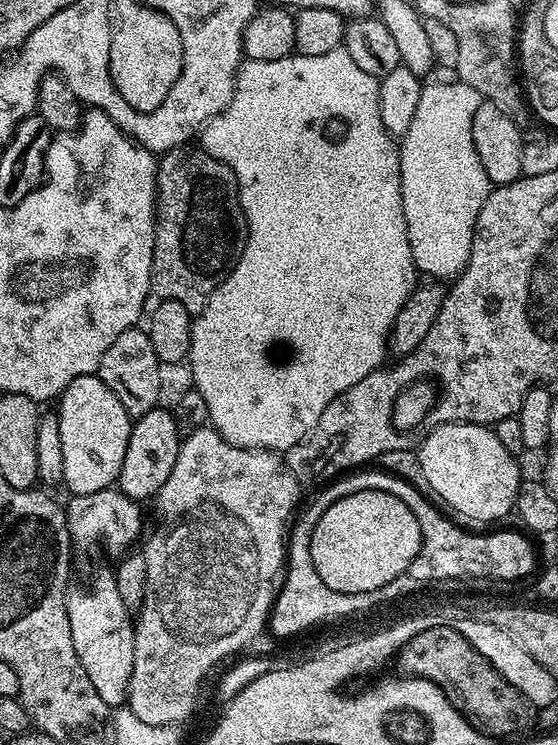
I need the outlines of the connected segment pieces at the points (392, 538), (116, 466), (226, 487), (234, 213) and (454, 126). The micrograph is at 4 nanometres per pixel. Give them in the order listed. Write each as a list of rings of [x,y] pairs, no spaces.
[[[362,490],[358,494],[338,498],[338,502],[318,518],[318,526],[314,526],[314,534],[310,538],[310,558],[314,558],[318,578],[322,578],[331,590],[342,594],[362,594],[378,590],[402,575],[414,562],[421,543],[422,530],[414,518],[414,510],[410,510],[402,498],[394,498],[394,494],[382,490]]]
[[[95,374],[74,378],[74,382],[70,382],[70,386],[66,386],[64,393],[58,397],[59,404],[58,430],[62,433],[63,487],[69,488],[72,496],[85,496],[113,487],[122,470],[122,458],[126,458],[126,442],[130,442],[130,430],[134,423],[133,417],[126,414],[126,406],[118,402],[118,397],[110,391],[110,386],[106,386],[106,382],[102,382]]]
[[[211,426],[196,428],[189,436],[187,433],[181,439],[178,462],[174,462],[174,470],[170,470],[170,478],[166,478],[162,490],[158,490],[154,497],[156,529],[152,533],[151,531],[147,533],[148,541],[146,541],[146,536],[143,541],[145,544],[142,544],[142,551],[146,558],[146,598],[134,620],[136,629],[134,670],[130,674],[127,711],[138,714],[138,718],[142,718],[142,722],[150,722],[150,726],[166,726],[167,728],[180,726],[183,720],[191,718],[192,711],[196,708],[196,695],[200,692],[200,683],[207,678],[208,671],[215,664],[222,663],[227,656],[234,655],[239,648],[246,647],[263,628],[265,631],[270,620],[272,603],[276,601],[278,585],[281,583],[282,573],[286,567],[286,541],[290,531],[290,521],[301,503],[300,492],[302,492],[302,485],[288,473],[283,459],[268,448],[234,446],[226,442],[226,438],[222,438]]]
[[[181,146],[179,148],[171,148],[169,152],[163,153],[159,157],[156,169],[156,233],[154,234],[154,258],[152,259],[152,292],[155,295],[158,294],[157,297],[160,300],[182,302],[182,306],[186,306],[186,310],[193,314],[202,311],[210,298],[210,294],[214,294],[214,290],[218,285],[234,270],[238,258],[242,258],[247,241],[248,223],[242,210],[238,182],[230,170],[230,166],[218,162],[218,158],[206,154],[204,149],[199,146]]]
[[[459,82],[425,83],[420,90],[418,107],[414,109],[414,119],[410,122],[410,130],[399,141],[400,149],[400,185],[402,186],[402,210],[406,214],[406,230],[410,238],[410,250],[416,263],[417,273],[447,281],[463,272],[468,265],[472,239],[476,233],[478,214],[486,202],[494,185],[482,170],[482,162],[478,158],[478,150],[474,150],[472,127],[474,126],[474,110],[482,102],[478,90],[474,86],[466,86]]]

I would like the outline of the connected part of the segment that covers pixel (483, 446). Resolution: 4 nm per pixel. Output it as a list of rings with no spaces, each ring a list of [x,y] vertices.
[[[447,424],[431,429],[429,436],[418,447],[418,455],[422,462],[422,474],[426,474],[426,482],[434,486],[434,490],[444,499],[445,505],[453,508],[460,516],[468,520],[481,520],[488,524],[491,520],[500,520],[507,512],[516,507],[516,495],[520,489],[522,473],[516,463],[517,457],[511,456],[498,442],[495,431],[482,424]]]

